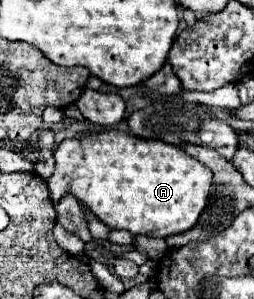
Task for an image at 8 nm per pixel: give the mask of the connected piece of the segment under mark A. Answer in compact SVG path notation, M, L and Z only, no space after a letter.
M107 129L81 139L65 139L55 149L55 173L47 179L47 187L55 205L61 201L61 197L73 195L111 229L127 229L131 235L169 237L183 233L197 223L207 205L211 179L213 173L177 145L163 141L143 141L131 133Z

